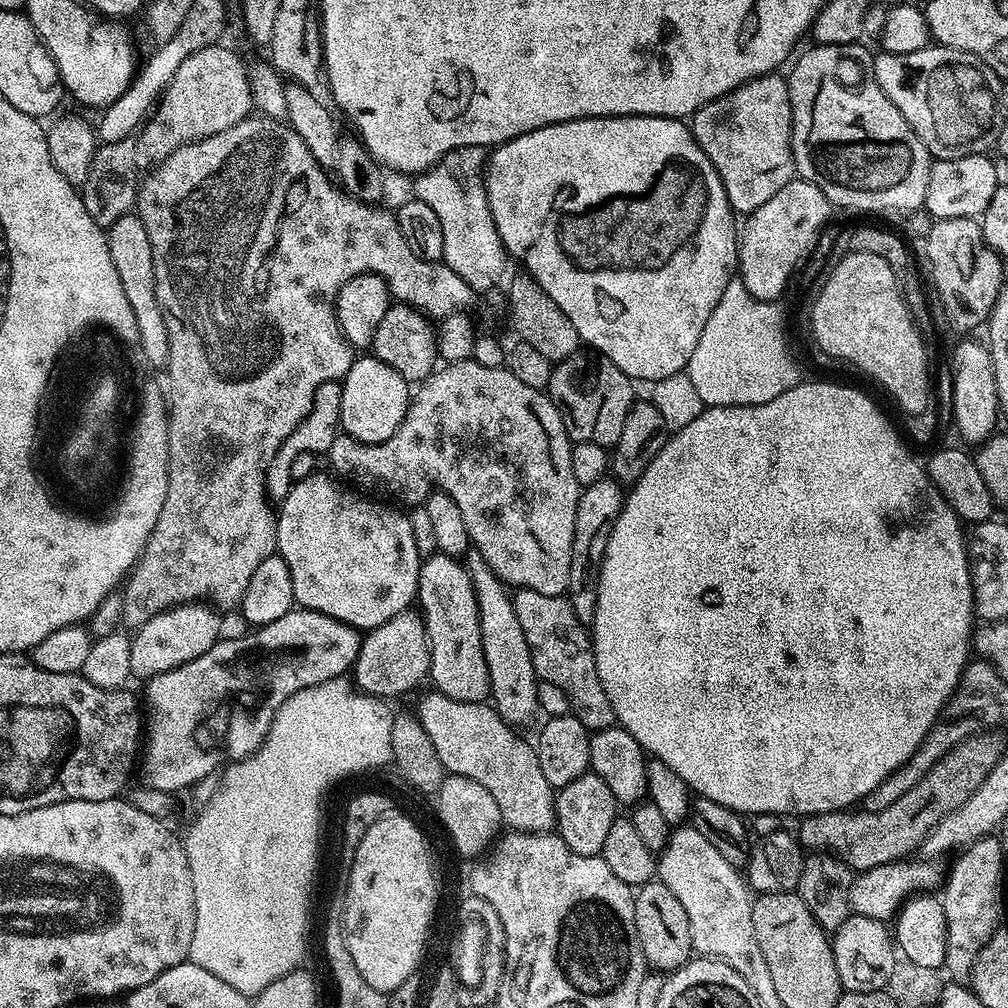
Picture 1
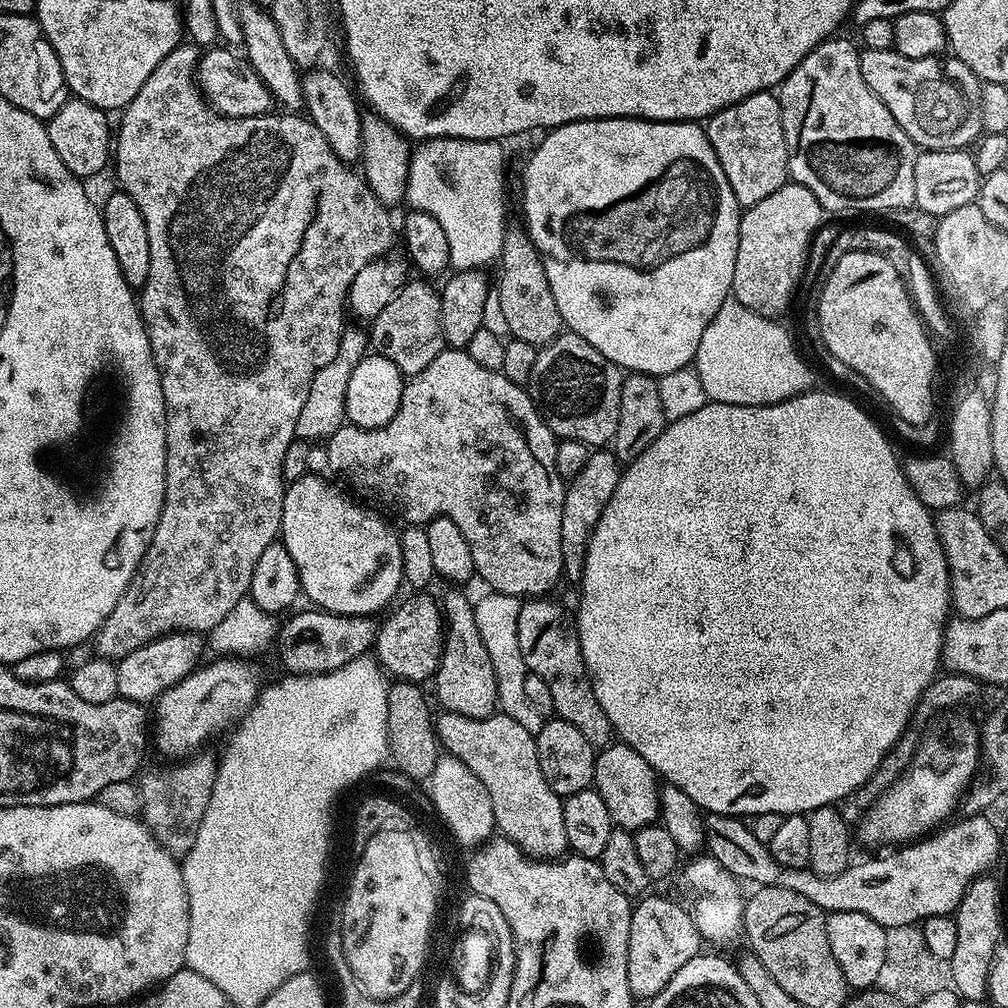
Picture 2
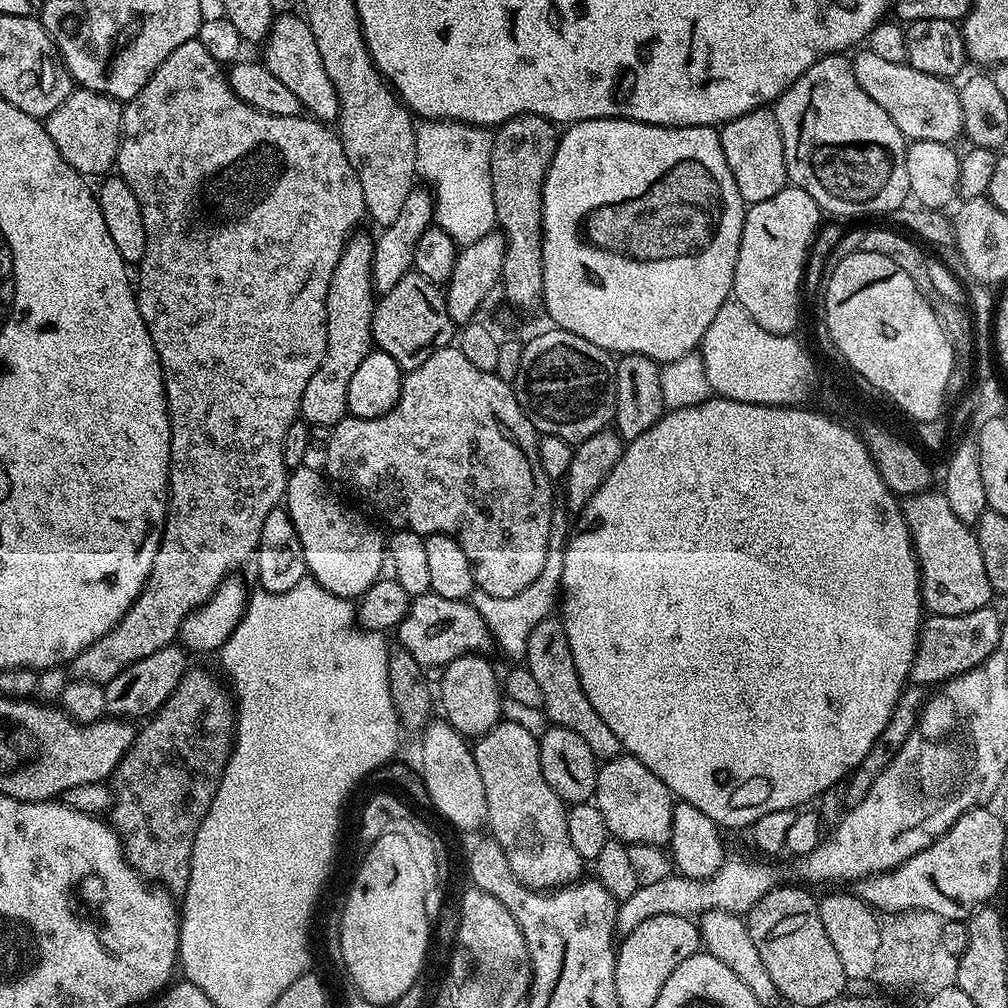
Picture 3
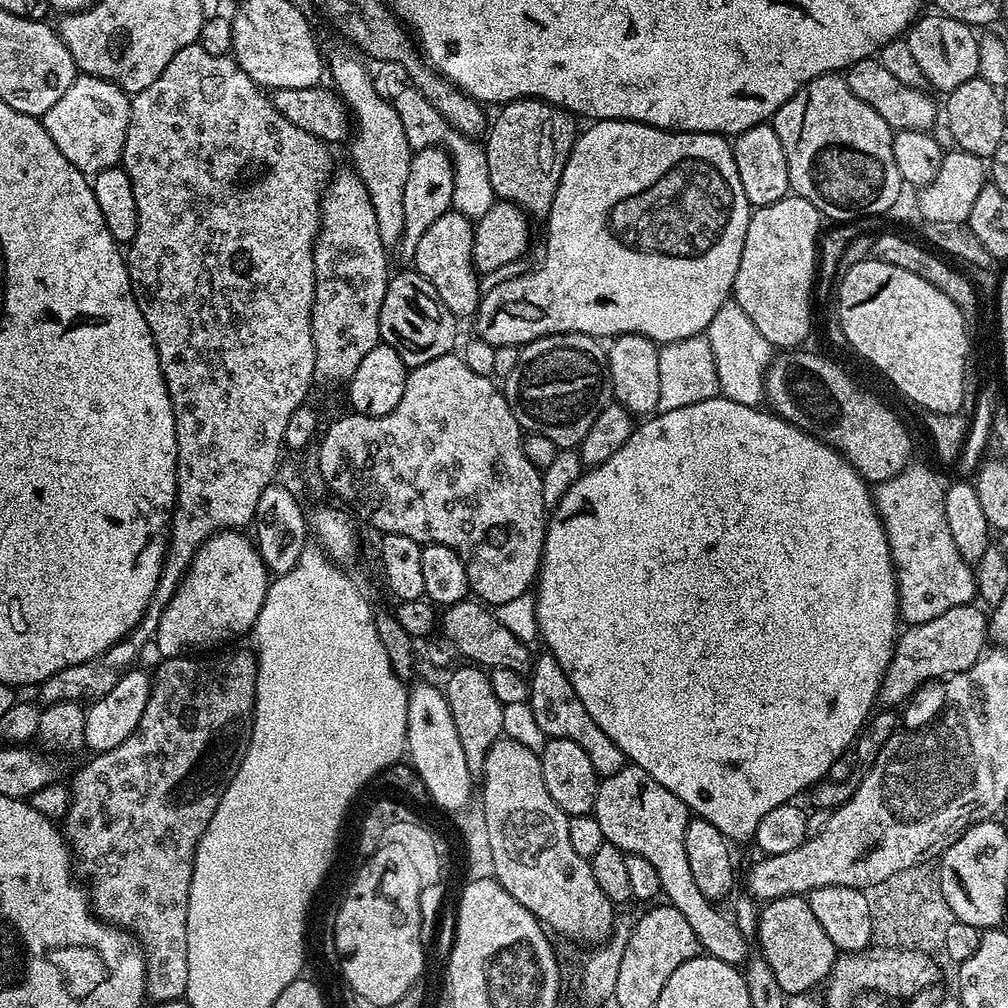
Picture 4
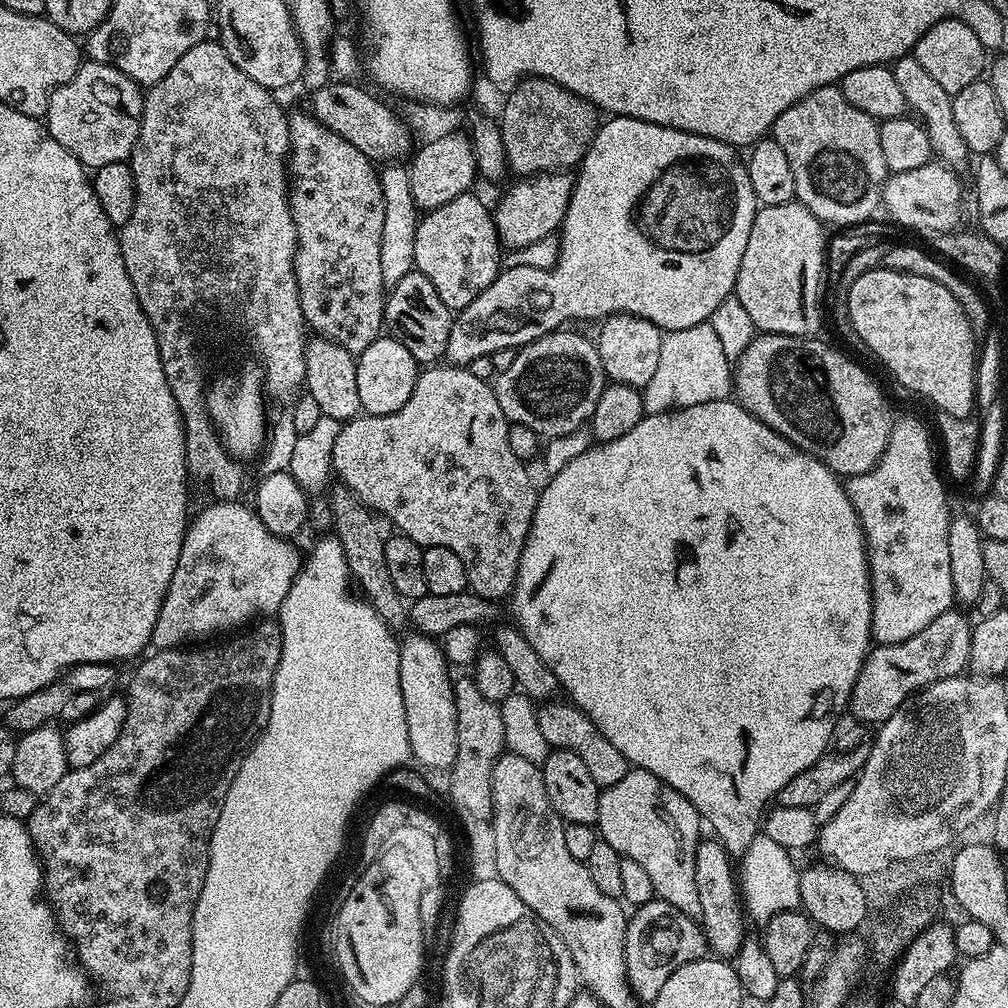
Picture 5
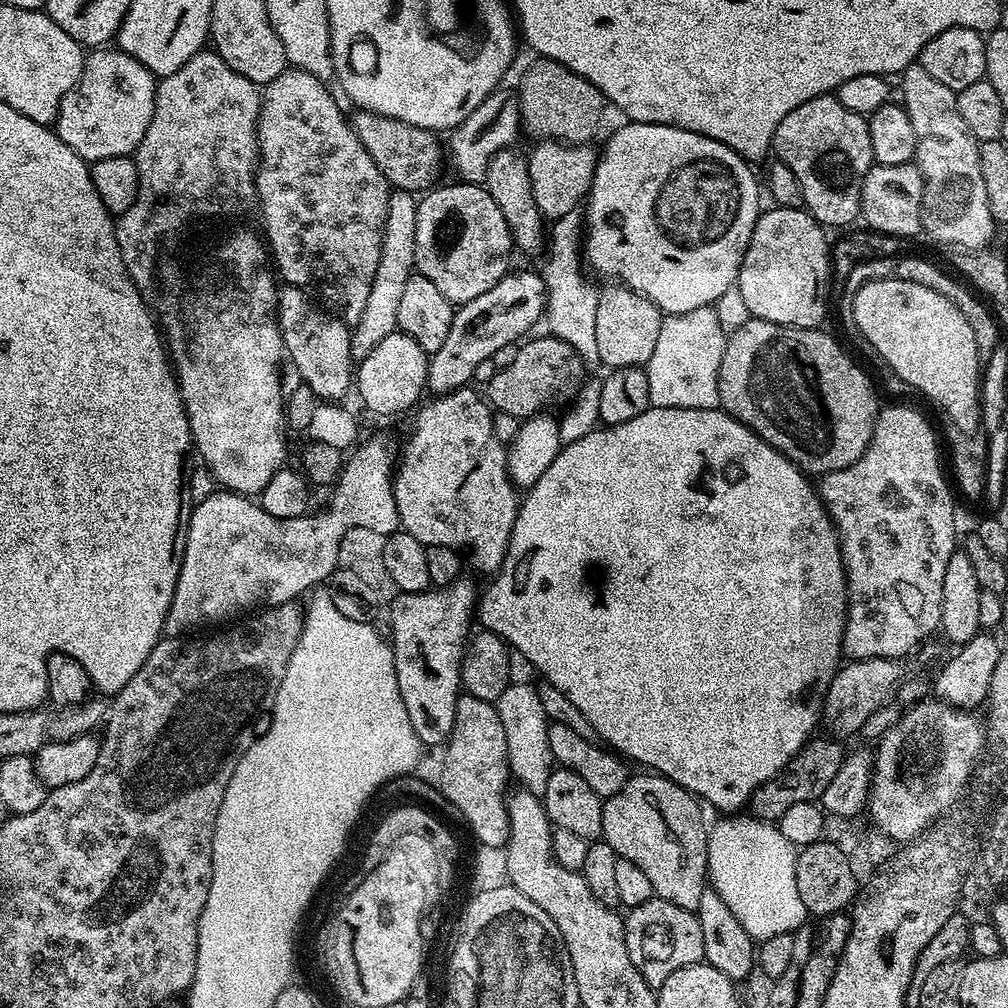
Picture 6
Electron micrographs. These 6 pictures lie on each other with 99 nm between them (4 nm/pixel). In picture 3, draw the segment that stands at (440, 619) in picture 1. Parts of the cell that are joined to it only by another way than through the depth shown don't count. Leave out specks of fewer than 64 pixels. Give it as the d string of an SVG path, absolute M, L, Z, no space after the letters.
M467 655L454 658L442 668L444 677L438 684L438 708L443 719L465 738L479 738L502 719L502 680L496 677L487 655Z

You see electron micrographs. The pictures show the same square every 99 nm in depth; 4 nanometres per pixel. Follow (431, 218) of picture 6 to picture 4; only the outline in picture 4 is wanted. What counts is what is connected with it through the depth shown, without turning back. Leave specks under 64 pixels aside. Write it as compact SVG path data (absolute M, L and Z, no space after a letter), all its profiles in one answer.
M455 210L442 214L442 218L438 218L438 222L434 222L434 226L430 226L430 230L426 230L426 234L422 234L422 238L418 238L418 250L414 261L415 271L420 272L422 278L426 278L426 282L430 282L430 286L434 286L434 290L438 290L438 298L442 298L442 302L446 302L446 310L450 310L457 318L464 318L464 316L468 316L468 318L475 317L476 306L480 303L482 295L482 287L480 288L481 277L476 269L472 267L473 250L473 221L464 216L463 213Z

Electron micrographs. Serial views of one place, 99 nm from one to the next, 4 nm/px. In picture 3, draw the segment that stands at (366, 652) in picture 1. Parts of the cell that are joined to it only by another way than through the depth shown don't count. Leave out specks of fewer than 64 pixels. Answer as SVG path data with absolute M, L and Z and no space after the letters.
M428 593L415 597L411 603L409 612L396 629L399 645L404 647L416 662L427 669L432 667L443 668L445 665L453 661L454 658L467 655L485 655L493 649L494 643L492 634L489 632L484 618L480 616L478 610L474 609L469 601L442 598L441 595Z

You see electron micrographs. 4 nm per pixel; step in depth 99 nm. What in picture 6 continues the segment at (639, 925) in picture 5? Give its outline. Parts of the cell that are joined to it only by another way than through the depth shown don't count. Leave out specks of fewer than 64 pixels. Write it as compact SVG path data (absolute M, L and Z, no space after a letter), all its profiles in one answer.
M654 898L650 902L642 902L642 906L627 909L624 916L624 937L630 962L634 962L642 978L646 978L646 982L653 986L664 984L666 978L674 974L674 970L704 960L699 916L682 906L674 906L674 902Z

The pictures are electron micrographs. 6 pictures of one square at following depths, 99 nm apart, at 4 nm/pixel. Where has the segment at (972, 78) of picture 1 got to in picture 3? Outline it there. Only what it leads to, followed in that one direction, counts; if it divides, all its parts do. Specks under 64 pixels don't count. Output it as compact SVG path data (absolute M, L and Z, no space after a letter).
M860 50L851 57L854 78L858 78L858 86L894 118L894 126L902 130L902 134L909 141L925 140L926 142L942 142L943 144L952 144L955 136L961 135L964 126L964 104L960 100L960 93L957 85L951 79L934 74L922 74L922 70L914 70L907 62L899 64L898 62L889 62L886 58L874 54L867 50Z

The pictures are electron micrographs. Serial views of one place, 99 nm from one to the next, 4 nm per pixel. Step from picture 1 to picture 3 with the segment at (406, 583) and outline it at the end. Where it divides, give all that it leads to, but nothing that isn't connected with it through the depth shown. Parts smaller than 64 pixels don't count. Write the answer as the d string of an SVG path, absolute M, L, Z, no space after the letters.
M301 466L288 472L288 487L286 489L286 511L294 522L294 530L298 530L298 538L302 542L302 554L307 575L316 580L330 594L340 596L343 600L355 601L364 592L370 590L376 580L381 579L386 568L386 536L380 533L363 511L355 512L347 508L334 493L331 492L329 481L320 476L309 466Z

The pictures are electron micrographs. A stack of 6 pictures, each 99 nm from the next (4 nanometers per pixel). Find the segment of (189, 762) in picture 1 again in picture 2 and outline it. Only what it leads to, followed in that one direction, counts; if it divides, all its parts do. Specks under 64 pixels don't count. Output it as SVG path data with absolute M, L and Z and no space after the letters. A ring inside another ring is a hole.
M319 609L289 615L281 625L276 639L276 651L291 671L316 675L340 669L354 658L369 653L375 645L379 621L373 616L338 615ZM231 656L219 657L216 661L197 667L182 682L164 691L155 701L154 744L170 760L180 760L192 751L203 747L204 742L226 731L231 731L244 719L259 696L262 680L253 670L253 661Z

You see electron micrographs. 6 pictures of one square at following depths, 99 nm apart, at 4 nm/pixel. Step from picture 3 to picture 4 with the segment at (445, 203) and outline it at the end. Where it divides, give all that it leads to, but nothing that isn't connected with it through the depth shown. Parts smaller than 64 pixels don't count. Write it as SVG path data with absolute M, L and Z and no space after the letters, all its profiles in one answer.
M404 86L404 89L396 96L393 95L392 101L402 121L406 140L413 151L442 147L452 157L452 164L455 166L453 209L463 213L469 219L479 219L496 201L493 183L490 182L489 163L486 162L483 147L475 139L461 134L456 128L450 126L442 118L442 114L439 114L438 110L431 106L429 100L416 88Z

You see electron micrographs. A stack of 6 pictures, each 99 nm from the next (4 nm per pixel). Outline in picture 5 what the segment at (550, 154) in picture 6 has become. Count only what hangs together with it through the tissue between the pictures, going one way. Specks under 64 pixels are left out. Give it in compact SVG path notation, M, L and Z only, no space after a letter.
M571 171L545 172L515 181L517 184L497 202L492 212L496 238L505 249L513 250L553 235L559 229L570 204L574 176Z

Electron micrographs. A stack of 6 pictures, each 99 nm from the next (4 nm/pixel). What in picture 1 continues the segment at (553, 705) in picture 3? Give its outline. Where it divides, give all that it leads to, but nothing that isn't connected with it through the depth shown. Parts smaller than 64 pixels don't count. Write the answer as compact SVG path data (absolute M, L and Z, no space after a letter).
M517 588L511 593L514 614L518 614L518 623L522 625L522 634L526 634L526 646L530 646L530 658L534 662L537 677L546 683L553 683L566 694L571 708L571 715L582 722L592 732L610 728L616 724L614 706L610 706L610 698L606 698L606 690L602 690L602 682L598 678L598 670L592 653L592 638L589 629L580 623L578 614L570 606L564 596L547 596L538 594L538 590Z

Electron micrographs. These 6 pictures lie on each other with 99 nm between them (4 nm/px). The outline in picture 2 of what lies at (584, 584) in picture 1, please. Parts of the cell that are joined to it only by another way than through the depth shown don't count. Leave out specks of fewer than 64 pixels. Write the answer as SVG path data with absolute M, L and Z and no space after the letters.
M592 450L586 458L586 466L582 466L582 474L567 481L564 490L564 509L562 510L562 562L564 576L579 582L584 573L584 559L593 530L598 526L598 518L606 510L610 498L614 498L614 490L620 481L622 462L612 450Z

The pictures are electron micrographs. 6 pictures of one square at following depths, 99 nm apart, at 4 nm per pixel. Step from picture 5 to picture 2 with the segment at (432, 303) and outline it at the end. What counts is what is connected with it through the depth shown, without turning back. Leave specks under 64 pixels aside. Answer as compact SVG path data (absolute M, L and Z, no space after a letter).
M405 284L394 302L390 302L378 318L370 321L371 351L382 358L390 358L390 362L394 362L405 377L411 378L426 370L426 366L430 366L430 362L434 362L445 347L440 293L428 284Z

